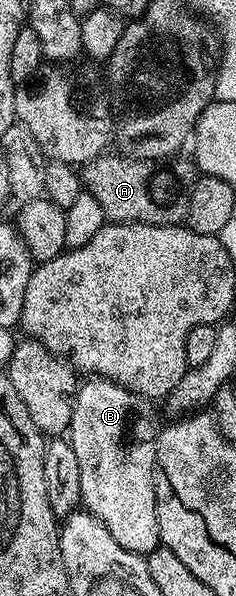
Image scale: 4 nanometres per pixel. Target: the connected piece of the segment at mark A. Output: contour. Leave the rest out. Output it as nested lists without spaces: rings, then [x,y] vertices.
[[[99,155],[83,164],[82,187],[94,197],[94,201],[98,201],[105,220],[114,223],[145,223],[159,227],[179,224],[186,213],[186,197],[178,197],[176,209],[166,209],[172,207],[172,197],[168,197],[166,203],[162,199],[160,211],[156,203],[150,203],[150,197],[146,193],[146,173],[146,169],[132,167],[128,161]]]

